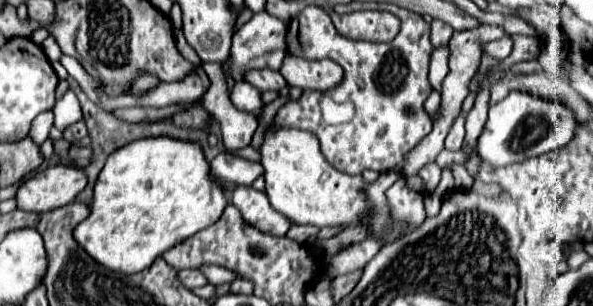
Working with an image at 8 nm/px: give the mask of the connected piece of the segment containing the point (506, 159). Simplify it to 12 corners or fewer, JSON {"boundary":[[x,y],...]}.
{"boundary":[[511,91],[475,149],[499,169],[567,145],[561,103]]}

